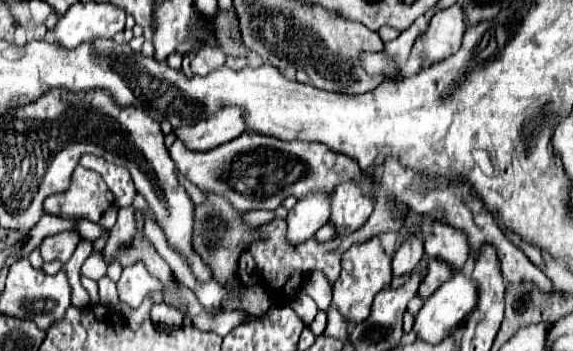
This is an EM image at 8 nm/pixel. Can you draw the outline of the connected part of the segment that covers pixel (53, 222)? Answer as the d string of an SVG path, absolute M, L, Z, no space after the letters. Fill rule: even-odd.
M43 213L41 221L29 231L29 241L27 241L27 245L21 249L19 257L21 257L21 255L29 255L29 251L35 249L35 247L39 247L39 243L41 243L45 237L57 235L57 233L61 233L61 231L69 231L69 229L73 229L79 221L81 221L81 219L63 221L61 217L51 217L49 213Z

